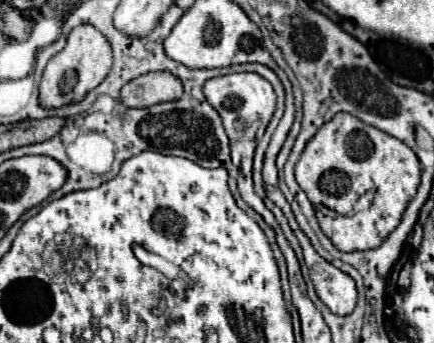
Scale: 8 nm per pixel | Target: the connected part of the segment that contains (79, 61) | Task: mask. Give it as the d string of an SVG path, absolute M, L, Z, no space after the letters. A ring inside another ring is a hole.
M80 24L80 26L76 26L68 34L64 50L58 52L56 56L52 56L50 62L46 64L46 70L44 70L44 76L42 76L42 82L40 82L40 104L48 106L48 108L58 108L58 106L64 106L68 102L82 100L88 90L96 88L106 78L110 66L112 66L112 46L110 46L108 38L98 28L94 28L92 24ZM68 70L76 70L78 82L72 88L72 92L62 94L60 92L60 78Z

